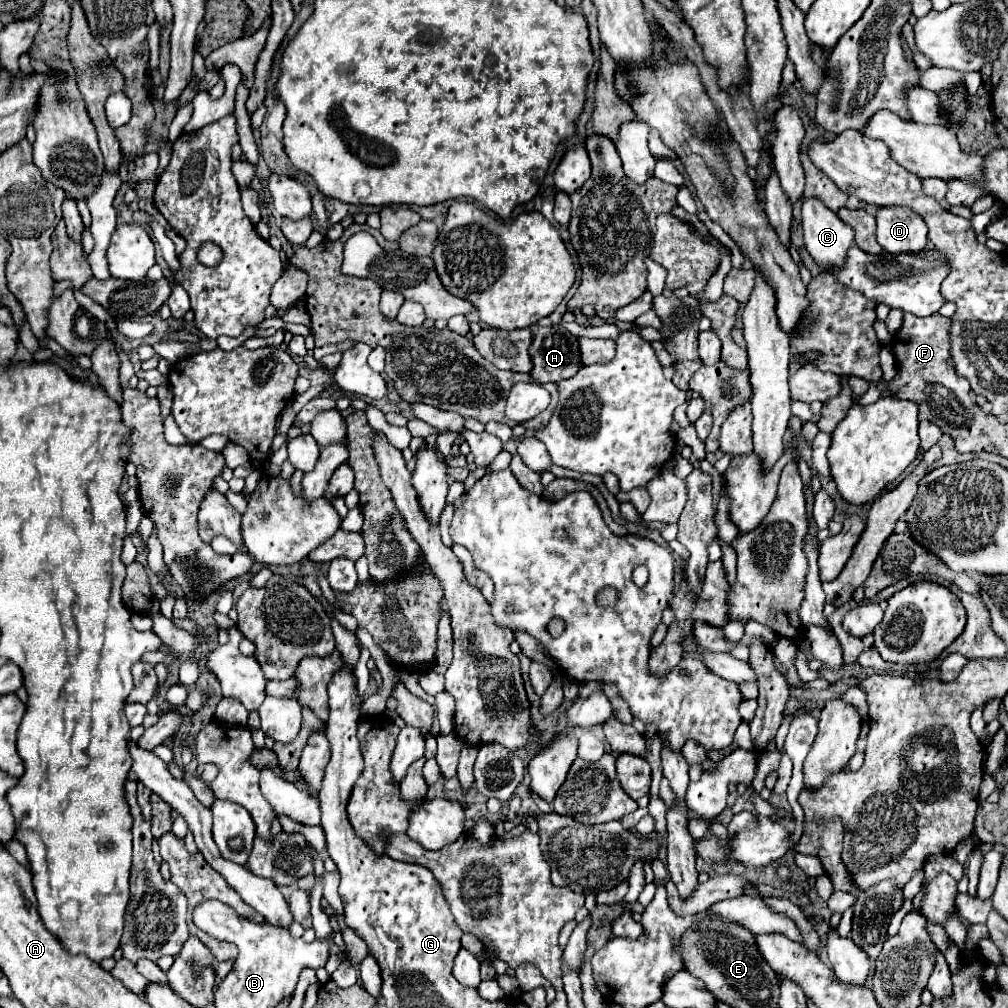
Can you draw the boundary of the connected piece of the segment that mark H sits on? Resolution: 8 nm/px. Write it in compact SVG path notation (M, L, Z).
M535 325L533 327L533 345L529 349L529 355L533 359L531 377L541 385L559 383L563 379L569 379L583 367L581 365L579 339L559 325Z

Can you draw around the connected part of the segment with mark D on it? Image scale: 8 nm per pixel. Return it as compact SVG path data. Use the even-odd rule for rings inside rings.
M885 207L877 213L877 243L887 253L919 255L927 245L927 225L911 209Z

